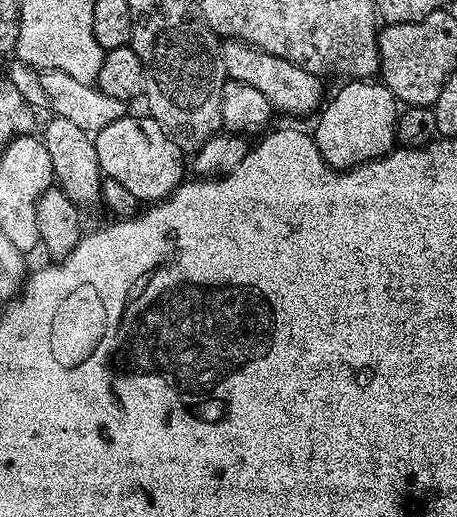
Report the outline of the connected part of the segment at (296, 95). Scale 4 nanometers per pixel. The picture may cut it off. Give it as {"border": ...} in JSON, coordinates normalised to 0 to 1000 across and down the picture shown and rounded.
{"border":[[[490,77],[481,85],[481,114],[490,126],[490,141],[510,159],[549,162],[565,170],[582,193],[591,193],[597,215],[621,221],[674,221],[698,215],[709,174],[700,168],[702,153],[689,143],[670,139],[626,116],[617,108],[591,108],[554,89],[540,89],[534,81]]]}

